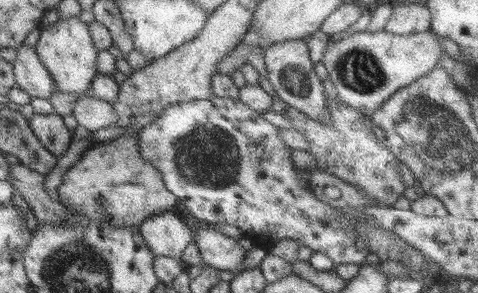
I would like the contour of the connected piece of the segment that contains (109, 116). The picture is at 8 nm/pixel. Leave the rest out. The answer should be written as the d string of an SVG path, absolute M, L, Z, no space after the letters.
M92 94L82 95L73 105L72 116L79 126L96 131L99 128L114 126L119 120L112 103L101 100Z

